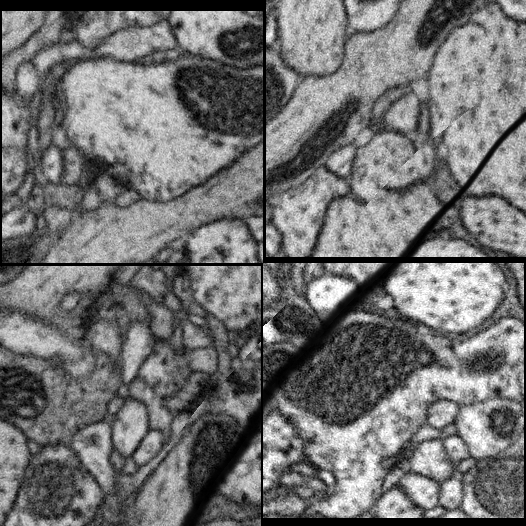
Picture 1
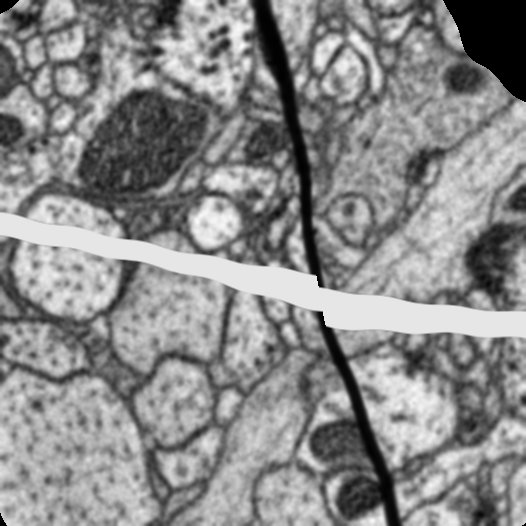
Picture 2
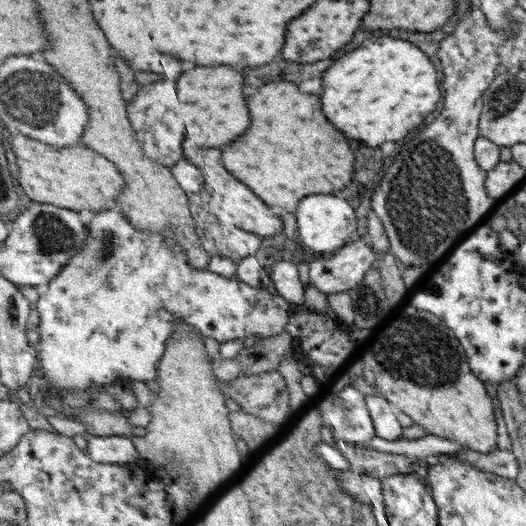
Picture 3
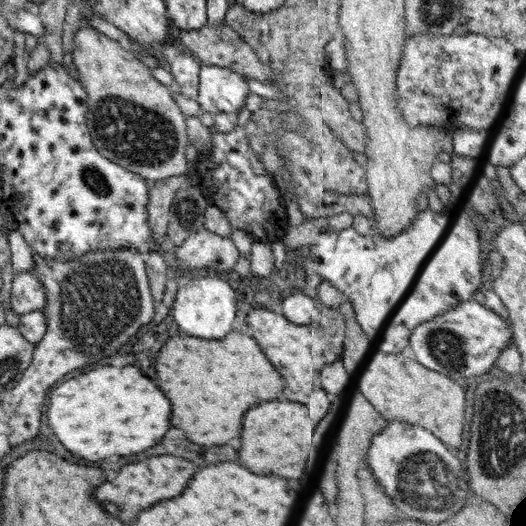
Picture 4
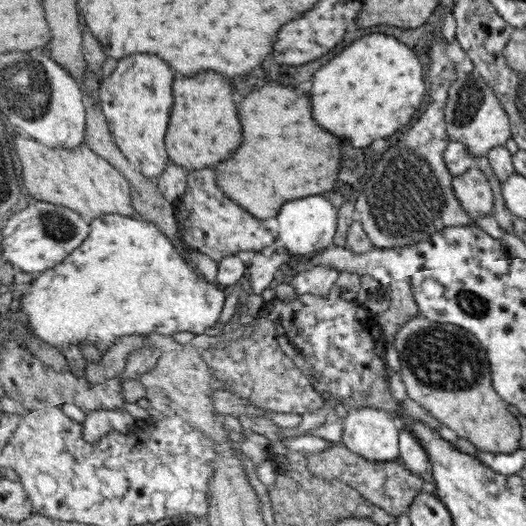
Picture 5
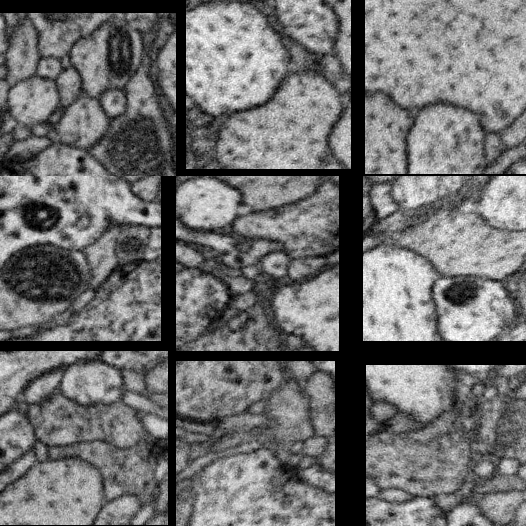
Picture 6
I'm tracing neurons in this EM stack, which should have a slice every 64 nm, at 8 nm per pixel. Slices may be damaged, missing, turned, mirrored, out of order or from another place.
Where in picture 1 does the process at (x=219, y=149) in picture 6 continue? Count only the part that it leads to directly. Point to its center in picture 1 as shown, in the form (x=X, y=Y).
(x=387, y=242)

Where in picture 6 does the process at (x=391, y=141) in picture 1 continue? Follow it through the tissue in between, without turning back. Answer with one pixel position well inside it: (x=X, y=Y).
(x=370, y=144)

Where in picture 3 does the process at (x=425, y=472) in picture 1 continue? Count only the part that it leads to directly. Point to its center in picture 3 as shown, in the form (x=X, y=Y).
(x=501, y=184)

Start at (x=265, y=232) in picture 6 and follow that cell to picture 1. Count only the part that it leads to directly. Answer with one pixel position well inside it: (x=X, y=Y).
(x=298, y=214)

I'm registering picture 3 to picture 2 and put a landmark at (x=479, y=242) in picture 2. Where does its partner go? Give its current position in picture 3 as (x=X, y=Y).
(x=177, y=490)

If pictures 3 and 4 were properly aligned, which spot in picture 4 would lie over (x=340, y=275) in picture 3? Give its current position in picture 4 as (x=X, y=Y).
(x=207, y=250)

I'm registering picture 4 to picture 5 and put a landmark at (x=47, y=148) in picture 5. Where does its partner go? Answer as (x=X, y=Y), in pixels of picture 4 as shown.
(x=425, y=423)

